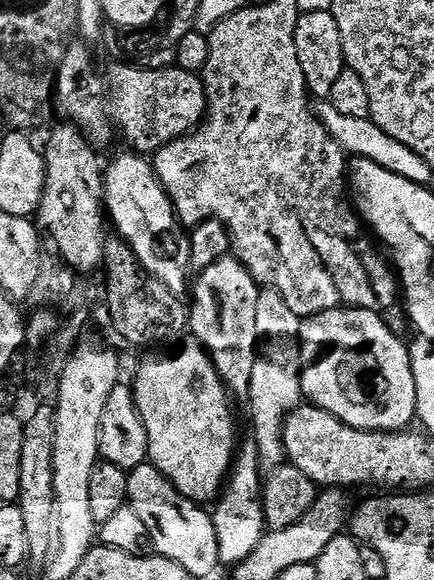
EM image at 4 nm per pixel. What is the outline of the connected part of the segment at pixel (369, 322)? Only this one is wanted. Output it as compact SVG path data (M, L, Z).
M336 307L318 315L310 315L301 325L301 393L312 406L331 413L339 421L360 431L404 431L417 418L415 401L415 373L411 373L411 357L406 340L391 333L382 316L375 311L358 307Z

